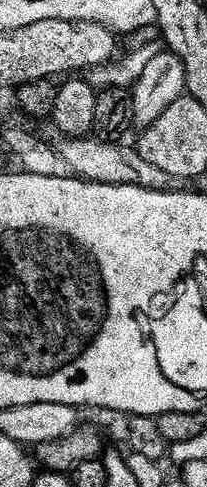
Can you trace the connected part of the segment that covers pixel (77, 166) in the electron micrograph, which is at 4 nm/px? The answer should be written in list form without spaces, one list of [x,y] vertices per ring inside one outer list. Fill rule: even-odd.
[[[101,136],[87,138],[62,137],[59,142],[59,153],[65,161],[68,173],[86,182],[111,184],[112,186],[138,186],[148,190],[188,190],[191,182],[188,178],[167,176],[156,164],[143,160],[139,152],[132,146],[120,146],[120,141],[106,140]]]

